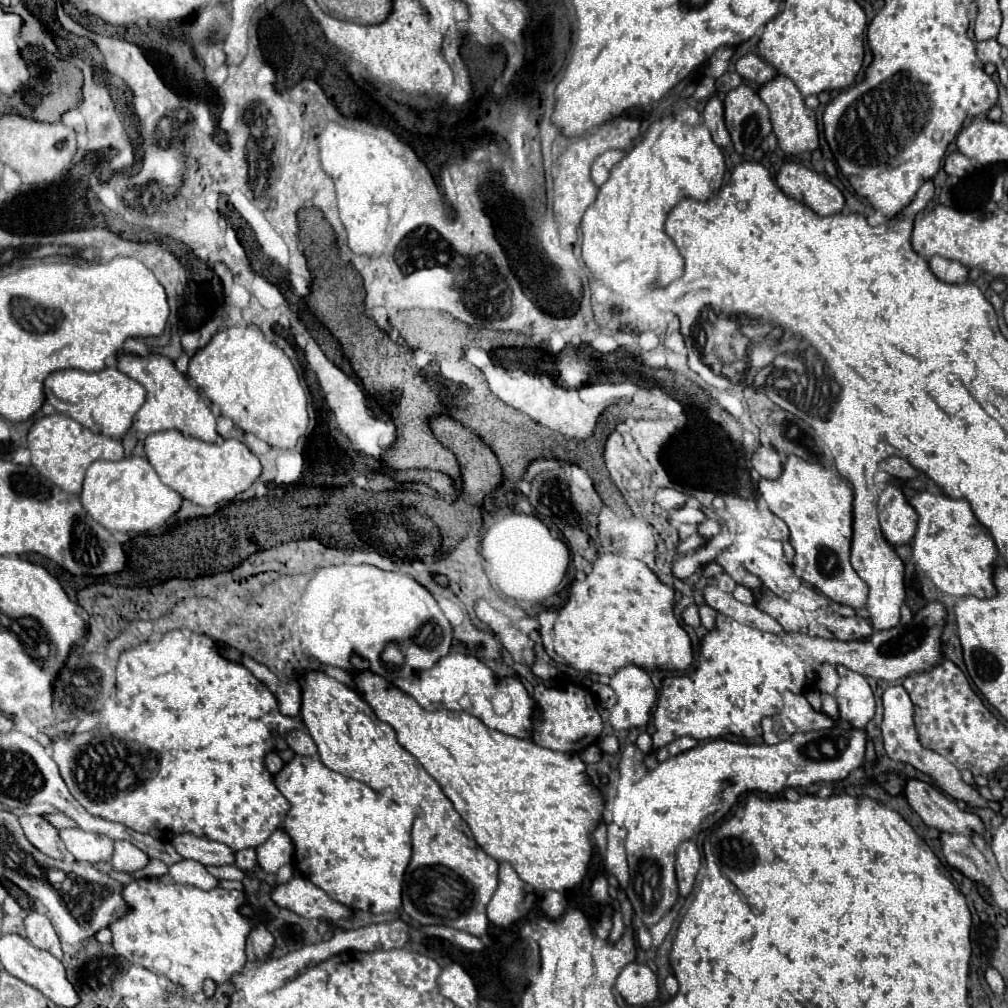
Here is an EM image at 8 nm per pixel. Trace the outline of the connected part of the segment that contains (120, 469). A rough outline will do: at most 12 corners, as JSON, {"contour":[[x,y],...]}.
{"contour":[[147,458],[95,460],[81,504],[107,530],[151,534],[181,508]]}

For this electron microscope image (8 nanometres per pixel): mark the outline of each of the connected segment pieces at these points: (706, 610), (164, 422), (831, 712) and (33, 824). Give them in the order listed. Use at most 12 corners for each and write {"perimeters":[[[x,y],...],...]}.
{"perimeters":[[[701,606],[701,624],[707,630],[715,628],[717,612],[709,606]],[[119,354],[143,384],[137,434],[177,430],[215,442],[215,416],[173,360]],[[821,694],[822,710],[834,720],[839,719],[835,698]],[[21,816],[27,840],[61,860],[65,844],[45,816]]]}

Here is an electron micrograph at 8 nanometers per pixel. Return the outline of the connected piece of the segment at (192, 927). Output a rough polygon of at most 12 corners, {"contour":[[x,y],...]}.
{"contour":[[133,880],[115,952],[187,992],[247,962],[243,892]]}

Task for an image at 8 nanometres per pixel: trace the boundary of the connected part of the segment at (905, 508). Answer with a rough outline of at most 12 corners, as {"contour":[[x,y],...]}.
{"contour":[[895,484],[879,496],[879,524],[893,546],[909,544],[917,512]]}

